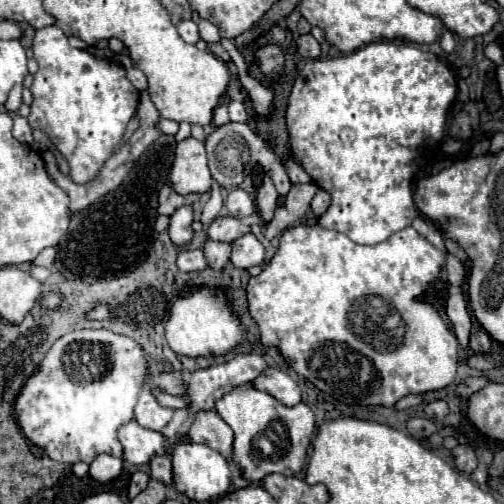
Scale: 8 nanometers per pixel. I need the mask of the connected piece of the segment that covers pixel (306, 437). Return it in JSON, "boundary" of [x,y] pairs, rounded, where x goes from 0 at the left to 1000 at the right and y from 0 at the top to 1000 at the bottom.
{"boundary":[[[478,766],[431,794],[427,810],[466,857],[462,917],[482,933],[482,948],[514,956],[522,944],[542,937],[581,944],[601,929],[609,889],[625,857],[625,821],[609,802],[569,810],[530,778],[514,778],[502,766]]]}

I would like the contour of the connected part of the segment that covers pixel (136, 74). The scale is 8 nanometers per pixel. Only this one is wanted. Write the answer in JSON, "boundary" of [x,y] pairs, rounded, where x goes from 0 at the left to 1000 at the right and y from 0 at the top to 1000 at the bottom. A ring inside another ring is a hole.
{"boundary":[[[262,131],[250,139],[252,155],[260,161],[264,171],[276,179],[276,183],[292,177],[292,157],[288,147],[272,135],[272,131]]]}

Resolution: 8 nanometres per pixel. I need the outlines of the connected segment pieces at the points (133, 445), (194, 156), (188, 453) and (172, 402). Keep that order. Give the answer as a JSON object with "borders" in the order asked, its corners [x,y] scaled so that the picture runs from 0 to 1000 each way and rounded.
{"borders":[[[[268,833],[248,841],[236,857],[240,881],[248,889],[248,913],[268,925],[288,925],[312,901],[335,901],[343,881],[319,857],[276,845]]],[[[371,274],[351,286],[335,361],[351,385],[415,381],[419,341],[411,329],[411,302],[399,282],[391,282],[387,274]]],[[[355,881],[343,893],[343,956],[347,968],[379,992],[427,996],[450,980],[458,964],[458,933],[450,913],[407,881]]],[[[312,778],[312,794],[319,806],[335,806],[335,810],[367,810],[371,802],[371,786],[339,786],[327,778]]]]}

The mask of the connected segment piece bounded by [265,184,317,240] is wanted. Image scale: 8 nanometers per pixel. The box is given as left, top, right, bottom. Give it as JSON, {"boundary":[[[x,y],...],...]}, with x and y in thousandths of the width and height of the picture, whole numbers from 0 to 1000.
{"boundary":[[[581,365],[577,381],[565,393],[565,405],[546,417],[542,437],[526,448],[526,472],[542,476],[565,452],[581,448],[593,433],[601,433],[605,421],[613,417],[613,405],[617,405],[625,381],[629,381],[625,365]]]}

